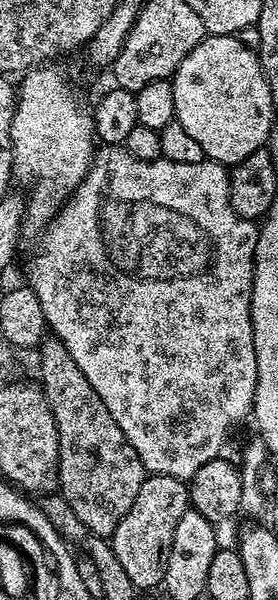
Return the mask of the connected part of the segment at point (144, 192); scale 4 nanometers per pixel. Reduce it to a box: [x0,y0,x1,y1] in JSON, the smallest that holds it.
[29,145,259,479]

